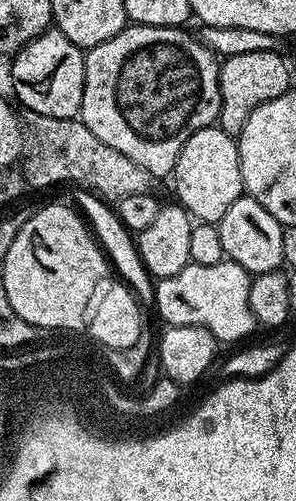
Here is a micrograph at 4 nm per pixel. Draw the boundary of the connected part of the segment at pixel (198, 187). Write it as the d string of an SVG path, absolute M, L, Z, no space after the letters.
M219 126L191 134L183 150L179 150L171 179L177 187L176 199L194 221L217 224L223 214L227 214L231 202L235 202L245 192L236 139Z

